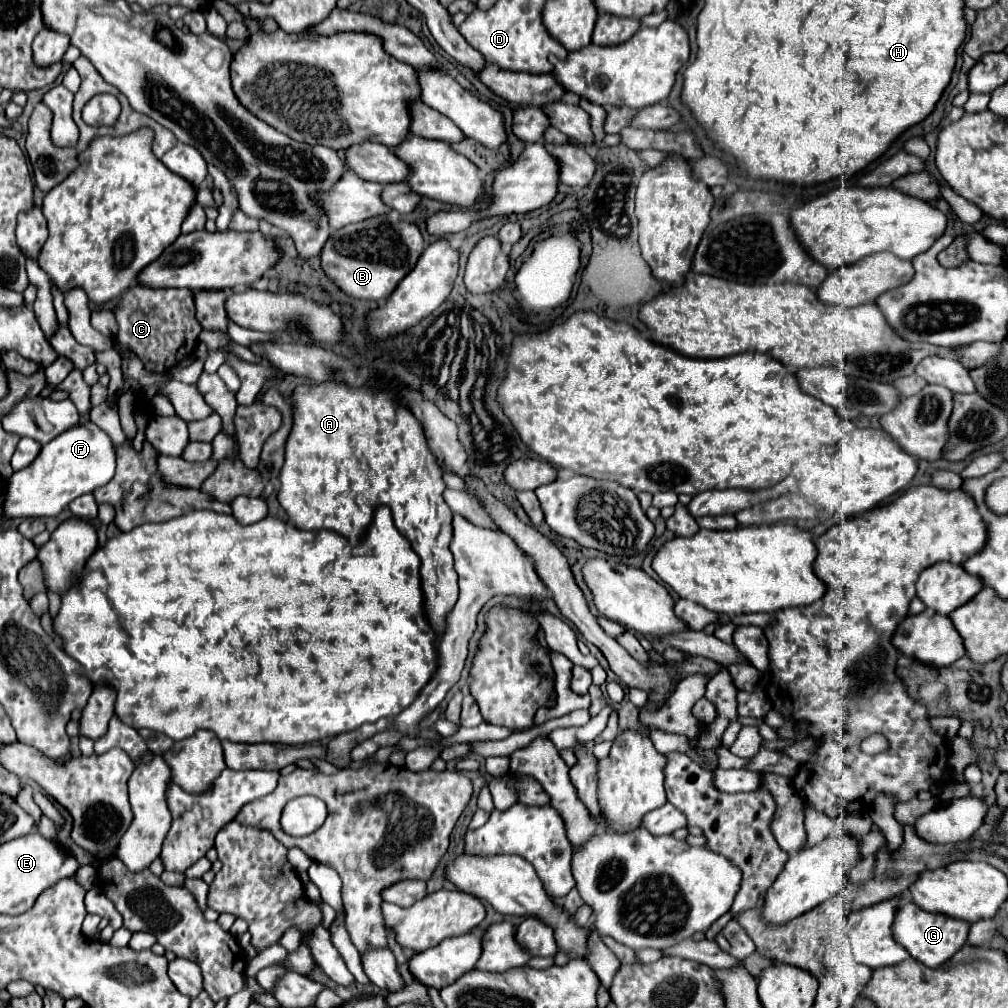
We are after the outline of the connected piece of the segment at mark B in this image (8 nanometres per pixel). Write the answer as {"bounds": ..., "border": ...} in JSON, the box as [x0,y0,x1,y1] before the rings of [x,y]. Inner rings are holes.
{"bounds":[321,213,425,301],"border":[[[391,213],[335,231],[323,247],[321,267],[347,295],[379,301],[387,299],[399,281],[413,271],[423,249],[425,245],[419,227],[399,219],[397,213]]]}

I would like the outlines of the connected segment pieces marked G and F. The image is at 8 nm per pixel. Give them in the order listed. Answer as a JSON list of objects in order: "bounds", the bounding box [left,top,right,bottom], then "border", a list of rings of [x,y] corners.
[{"bounds":[891,903,969,967],"border":[[[905,903],[897,909],[897,917],[893,921],[891,931],[893,931],[895,941],[899,945],[903,945],[913,959],[921,961],[927,967],[939,967],[951,955],[955,955],[955,951],[967,941],[969,923],[961,921],[961,919],[947,917],[947,915],[933,915],[929,911],[923,911],[915,903]]]},{"bounds":[3,421,115,519],"border":[[[87,421],[57,435],[57,439],[43,445],[37,459],[29,467],[15,471],[7,479],[3,515],[7,519],[55,517],[79,495],[91,493],[93,489],[109,483],[113,479],[113,473],[115,473],[113,443],[109,435],[105,435],[105,431],[101,431],[95,423]]]}]

